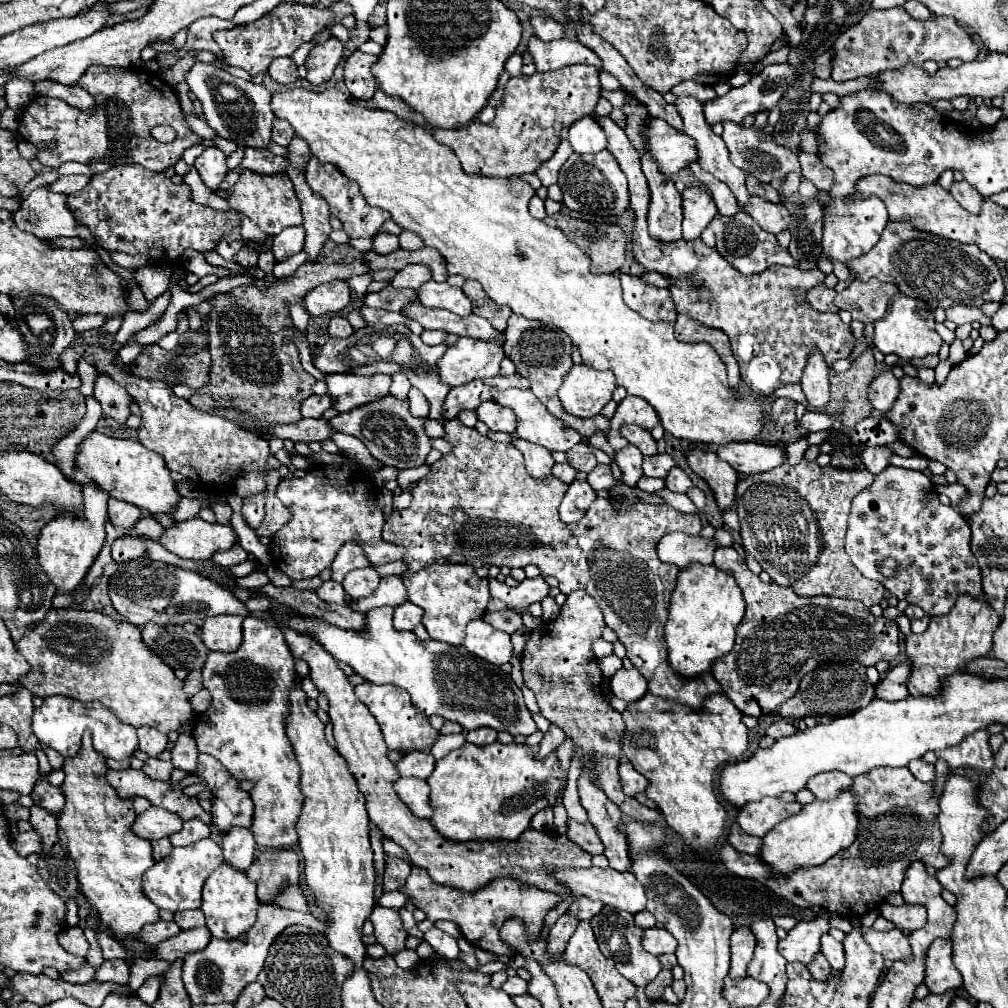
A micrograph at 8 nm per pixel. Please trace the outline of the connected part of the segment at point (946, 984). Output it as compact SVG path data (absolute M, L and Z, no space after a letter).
M937 938L927 952L925 986L931 994L943 994L961 986L961 974L951 960L951 940Z

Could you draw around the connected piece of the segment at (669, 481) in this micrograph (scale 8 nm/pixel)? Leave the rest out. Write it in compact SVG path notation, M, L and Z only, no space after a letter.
M671 468L669 474L665 476L665 488L671 492L681 492L685 494L689 488L693 488L693 482L689 480L689 476L681 470L681 468Z

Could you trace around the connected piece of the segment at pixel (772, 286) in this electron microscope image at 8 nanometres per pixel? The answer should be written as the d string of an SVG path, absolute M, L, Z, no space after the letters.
M597 118L607 134L609 152L619 162L629 178L631 210L635 212L633 226L633 256L649 272L659 272L671 278L669 292L677 314L685 314L709 328L721 328L729 340L733 356L739 362L741 380L761 396L771 396L783 384L801 384L807 358L817 350L825 358L829 370L839 358L849 358L855 348L855 336L849 324L843 324L839 314L823 314L813 310L795 290L805 292L825 280L819 268L801 270L797 266L771 266L761 274L743 276L721 258L715 248L709 248L701 238L661 242L651 238L647 230L649 188L641 172L639 154L633 150L627 134L611 118Z

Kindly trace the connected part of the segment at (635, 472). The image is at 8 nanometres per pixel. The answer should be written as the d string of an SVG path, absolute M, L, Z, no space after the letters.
M625 446L621 450L615 452L613 460L617 462L617 466L621 468L623 476L621 480L627 484L627 486L635 486L637 480L643 476L643 470L641 470L641 460L643 460L643 454L633 446Z

